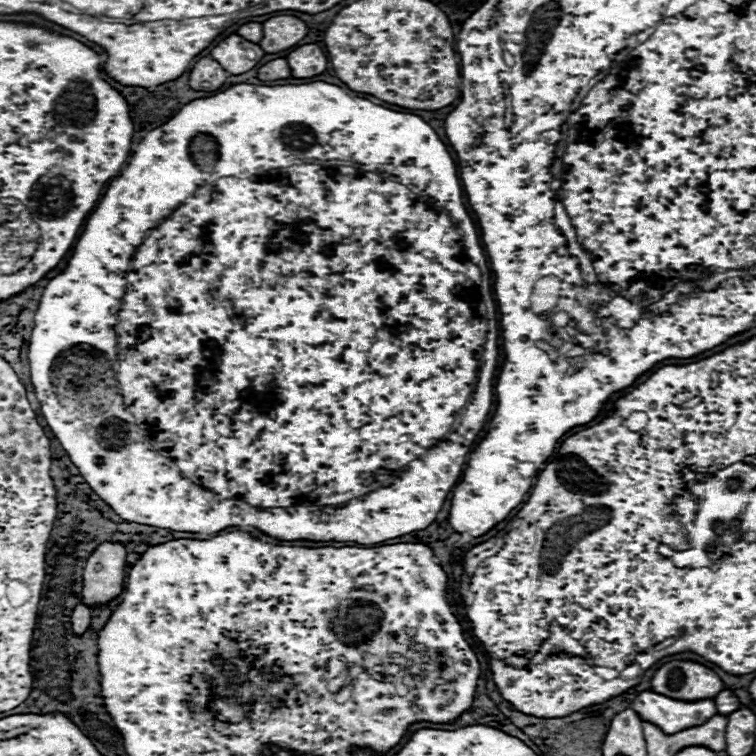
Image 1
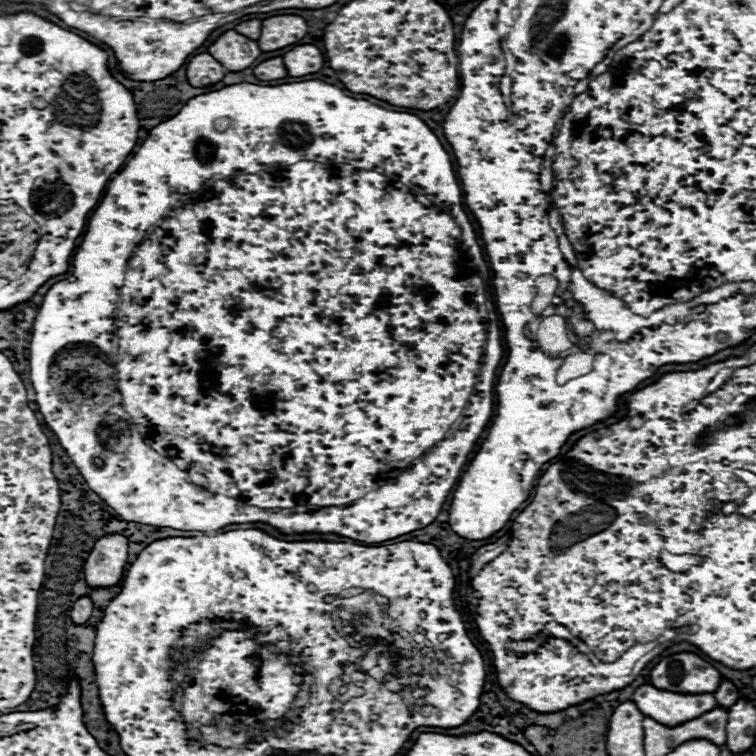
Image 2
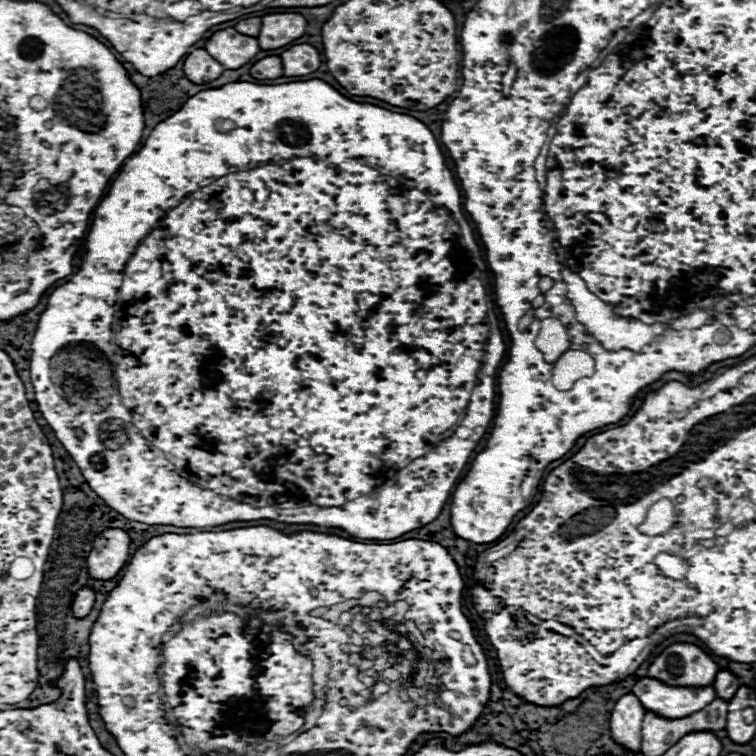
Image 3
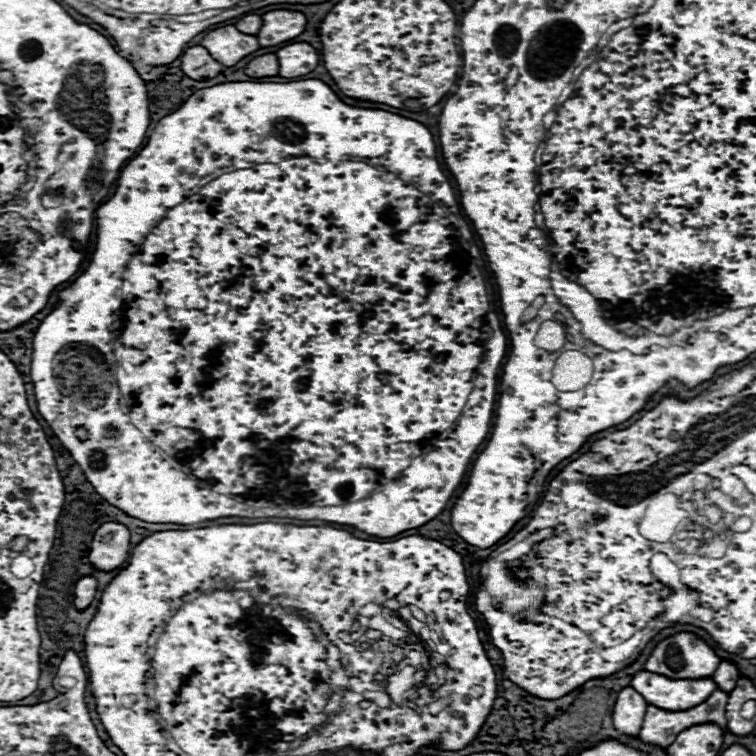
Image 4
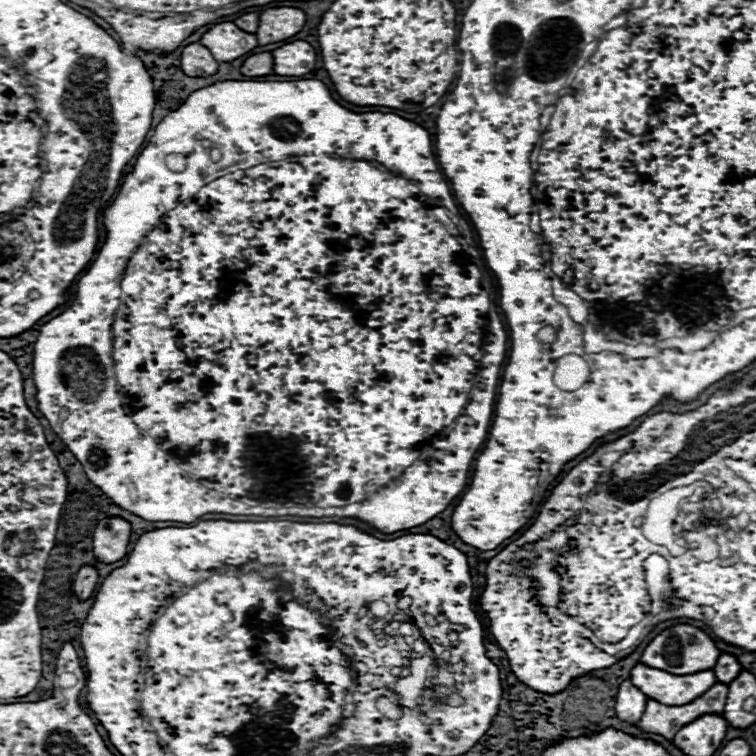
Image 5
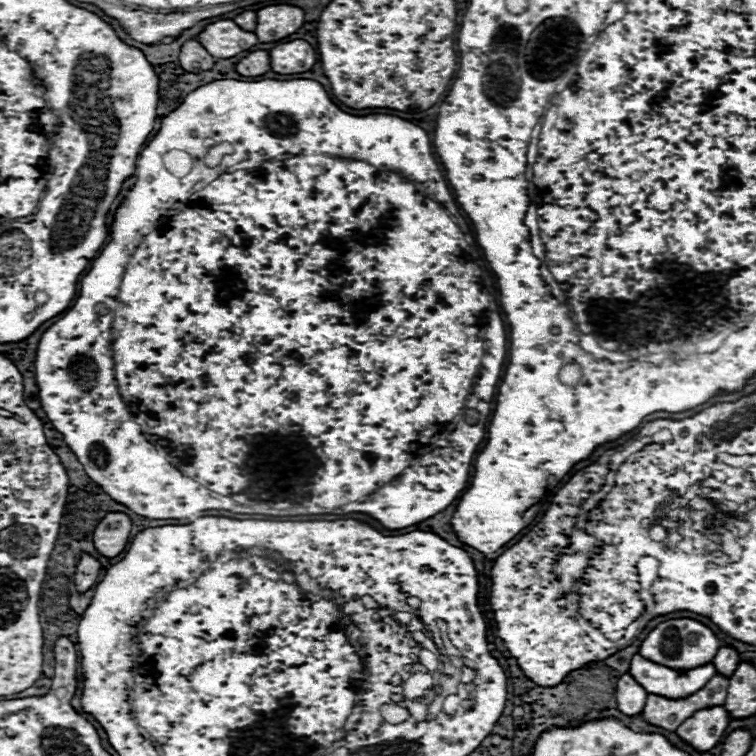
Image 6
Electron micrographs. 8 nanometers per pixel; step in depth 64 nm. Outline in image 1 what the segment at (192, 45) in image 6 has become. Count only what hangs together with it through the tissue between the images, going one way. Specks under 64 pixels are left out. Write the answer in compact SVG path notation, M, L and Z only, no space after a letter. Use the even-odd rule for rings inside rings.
M200 58L190 70L190 88L202 92L216 92L224 86L230 74L220 68L220 64L212 58Z

